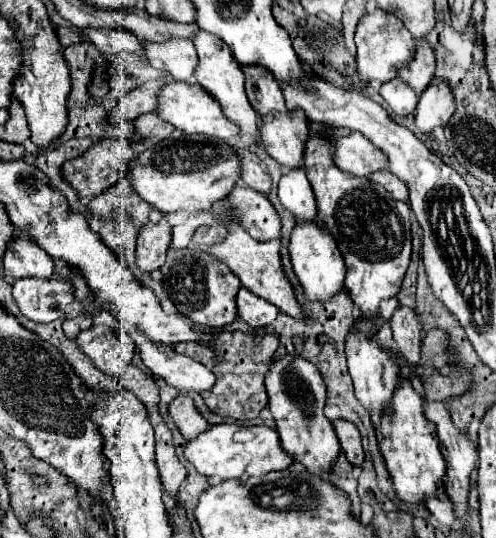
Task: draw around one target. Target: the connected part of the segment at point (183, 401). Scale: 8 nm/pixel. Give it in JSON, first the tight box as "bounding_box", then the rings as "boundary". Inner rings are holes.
{"bounding_box":[169,394,207,440],"boundary":[[[179,394],[169,404],[169,414],[173,416],[175,424],[187,440],[193,440],[207,430],[207,420],[201,416],[201,412],[195,408],[195,402],[187,394]]]}

